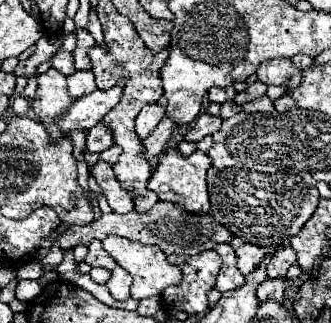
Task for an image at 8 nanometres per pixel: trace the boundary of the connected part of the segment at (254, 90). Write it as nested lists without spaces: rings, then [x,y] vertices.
[[[255,81],[255,83],[251,83],[245,91],[241,91],[241,93],[235,95],[235,103],[243,105],[243,103],[247,103],[247,101],[253,101],[253,99],[265,95],[265,91],[267,91],[267,85],[261,83],[261,81]]]

